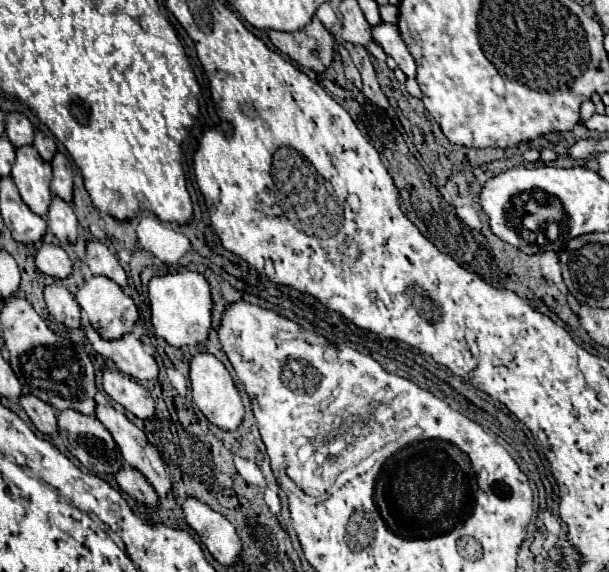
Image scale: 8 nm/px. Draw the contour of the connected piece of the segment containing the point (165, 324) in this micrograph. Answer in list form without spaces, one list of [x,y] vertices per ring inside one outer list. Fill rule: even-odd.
[[[179,272],[167,276],[155,276],[149,282],[149,302],[151,302],[151,316],[153,328],[159,338],[175,348],[203,344],[209,338],[211,330],[211,312],[213,312],[213,298],[209,292],[209,282],[199,272]]]

